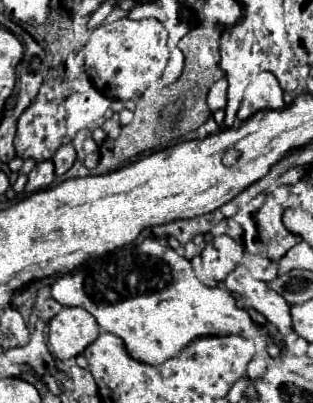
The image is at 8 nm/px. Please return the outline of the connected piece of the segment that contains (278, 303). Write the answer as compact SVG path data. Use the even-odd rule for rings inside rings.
M236 265L224 283L230 293L242 295L250 309L262 313L276 333L290 333L288 303L280 295L276 295L268 287L268 283L254 279L244 265Z

